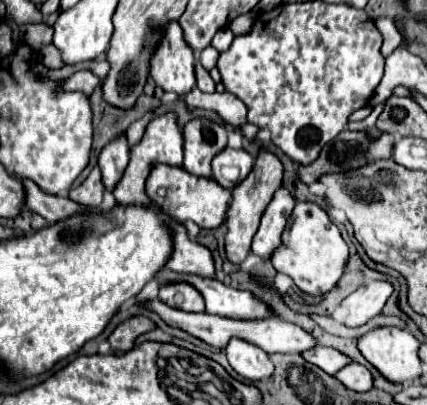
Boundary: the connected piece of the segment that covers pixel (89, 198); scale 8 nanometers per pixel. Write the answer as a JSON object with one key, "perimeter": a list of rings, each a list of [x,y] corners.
{"perimeter":[[[95,167],[83,185],[69,191],[69,199],[85,207],[99,207],[103,201],[103,193],[105,189],[103,183],[99,183],[99,167]]]}

